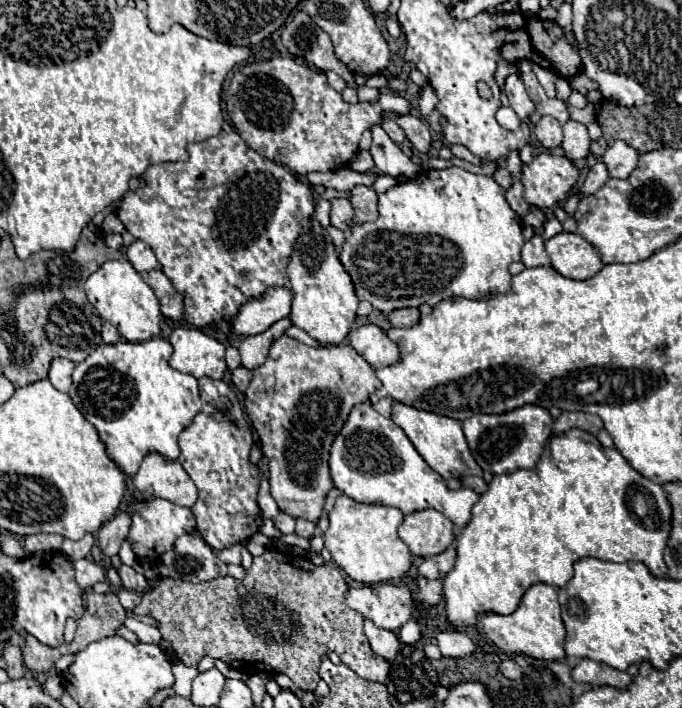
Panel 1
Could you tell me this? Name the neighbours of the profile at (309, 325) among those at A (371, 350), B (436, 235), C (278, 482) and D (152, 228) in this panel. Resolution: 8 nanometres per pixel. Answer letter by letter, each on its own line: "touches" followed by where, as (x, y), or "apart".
A: touches (349, 331)
B: touches (349, 275)
C: touches (333, 344)
D: touches (290, 254)

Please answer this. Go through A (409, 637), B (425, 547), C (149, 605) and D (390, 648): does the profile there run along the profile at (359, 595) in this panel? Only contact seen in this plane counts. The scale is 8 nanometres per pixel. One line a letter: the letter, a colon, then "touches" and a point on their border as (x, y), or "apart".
A: touches (404, 624)
B: apart
C: touches (351, 607)
D: touches (379, 626)

